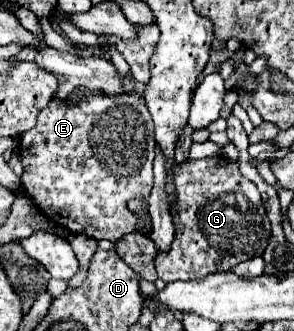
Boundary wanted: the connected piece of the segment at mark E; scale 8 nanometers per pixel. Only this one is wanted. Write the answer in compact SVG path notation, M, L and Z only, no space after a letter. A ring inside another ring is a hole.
M136 90L118 96L88 94L76 104L52 100L38 114L36 126L20 136L20 160L24 166L22 186L38 210L58 226L64 226L74 234L86 234L94 240L118 242L126 234L140 230L140 218L136 212L128 210L128 200L140 198L148 204L152 190L154 148L154 124L142 96Z

